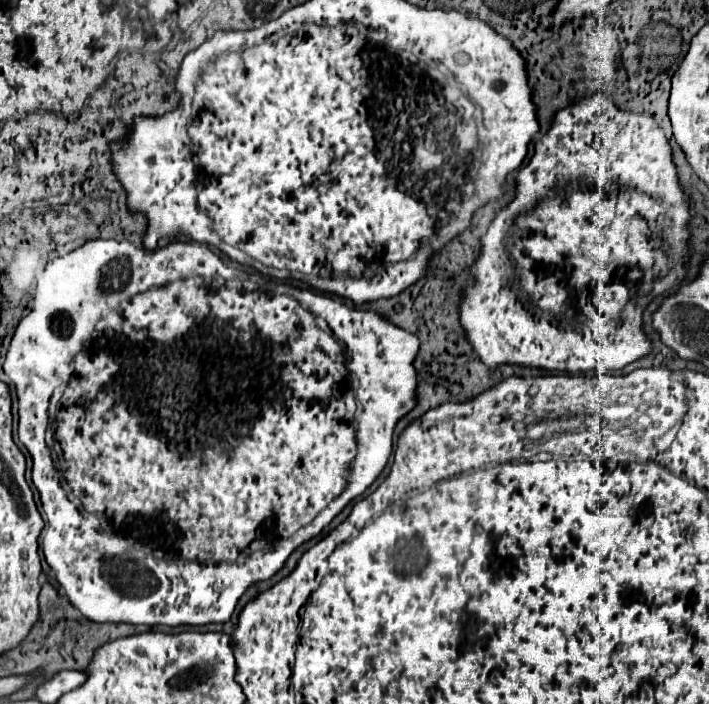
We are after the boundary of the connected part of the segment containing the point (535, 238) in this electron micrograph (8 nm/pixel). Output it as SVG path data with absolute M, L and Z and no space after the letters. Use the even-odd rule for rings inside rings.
M597 92L597 94L593 94L593 96L591 96L591 98L585 98L585 100L579 100L579 104L575 104L575 106L567 106L567 108L563 108L563 110L559 110L559 112L557 112L557 114L555 114L555 118L553 118L553 126L551 126L551 130L549 130L549 132L547 132L547 134L545 134L545 136L541 136L541 138L539 138L539 142L537 142L537 152L535 152L535 156L533 156L533 158L531 158L531 162L529 162L529 164L527 164L527 166L525 166L525 168L521 168L521 169L520 169L520 171L519 171L519 173L518 173L518 175L517 175L517 176L516 176L516 196L515 196L515 200L513 200L513 202L511 202L511 204L509 204L509 205L508 205L508 206L506 206L506 207L505 207L505 208L503 208L503 209L502 209L502 210L501 210L501 211L500 211L500 212L499 212L499 213L498 213L498 214L497 214L497 215L496 215L496 217L495 217L495 219L494 219L494 220L493 220L493 222L492 222L492 223L491 223L491 224L490 224L490 226L489 226L489 227L488 227L488 230L487 230L487 232L486 232L486 234L485 234L485 235L484 235L484 236L483 236L483 237L482 237L482 238L481 238L481 258L479 258L479 262L477 262L477 264L475 264L475 268L473 268L473 274L475 274L475 280L477 280L477 284L473 284L473 286L471 286L471 288L469 288L469 290L467 290L467 294L465 294L465 298L463 298L463 302L461 302L461 324L463 324L463 328L465 328L465 332L467 332L467 338L469 338L469 342L471 342L471 344L473 344L473 348L475 348L475 350L477 350L477 354L479 354L479 356L481 356L481 360L483 360L483 362L485 362L485 364L487 364L487 366L499 366L499 364L521 364L521 366L537 366L537 368L545 368L545 370L549 370L549 371L559 371L559 372L565 372L565 373L569 373L569 374L571 374L571 375L576 375L576 374L579 374L579 373L585 373L585 374L586 374L586 373L595 373L595 374L607 374L607 373L610 373L610 371L617 371L617 370L619 370L619 368L623 368L623 366L627 366L627 364L631 364L631 362L633 362L633 360L637 360L637 358L641 358L641 356L645 356L645 354L649 354L649 352L651 352L651 340L649 340L649 338L647 338L647 336L645 336L645 332L644 332L644 331L643 331L643 329L642 329L642 322L643 322L643 321L642 321L642 313L643 313L643 312L642 312L642 311L643 311L643 309L644 309L644 308L645 308L645 307L646 307L646 305L644 305L644 302L643 302L643 301L644 301L644 296L645 296L645 295L644 295L644 294L646 294L646 293L648 293L648 297L649 297L649 296L650 296L650 295L651 295L651 298L654 298L654 297L656 297L656 296L658 296L658 295L660 295L660 294L663 294L663 295L665 295L665 294L667 294L667 293L668 293L668 292L671 292L671 291L672 291L672 290L673 290L673 289L674 289L674 288L676 288L676 287L677 287L677 286L679 286L679 285L681 285L681 284L682 284L682 281L683 281L683 279L684 279L684 277L685 277L685 273L686 273L686 268L685 268L685 265L684 265L684 264L685 264L685 263L686 263L686 261L687 261L687 260L688 260L688 258L689 258L689 256L690 256L690 251L689 251L689 250L688 250L688 248L687 248L687 242L688 242L688 240L689 240L689 232L687 232L687 230L685 230L685 224L687 224L687 220L689 220L689 212L687 212L687 204L685 204L685 202L683 202L683 192L681 192L681 188L679 188L679 184L677 184L677 172L675 172L675 166L673 166L673 162L671 162L671 146L669 146L669 142L667 142L667 138L665 138L665 134L663 134L663 130L661 130L661 128L657 128L657 126L655 126L655 122L653 122L653 120L651 120L651 118L647 118L647 116L641 116L641 114L631 114L631 112L623 112L623 110L619 110L619 108L617 108L617 106L615 106L615 104L613 104L613 102L611 102L611 100L609 100L609 98L607 98L607 96L605 96L605 94L603 94L603 92ZM565 238L569 238L569 240L571 240L571 244L567 244L567 246L563 246L563 242L565 242ZM661 242L663 242L663 245L662 245L662 248L663 248L663 249L664 249L664 252L665 252L665 254L666 254L666 256L667 256L667 257L668 257L668 258L673 258L673 259L674 259L674 266L672 266L672 267L671 267L671 269L670 269L670 270L669 270L669 272L668 272L668 274L667 274L667 275L666 275L666 277L663 277L663 278L657 278L657 279L655 279L655 280L654 280L654 281L653 281L653 282L652 282L652 283L651 283L651 284L647 284L647 283L644 283L644 284L638 284L638 285L637 285L637 289L636 289L636 293L635 293L635 294L634 294L634 295L633 295L633 296L631 296L631 288L633 288L633 280L635 280L635 276L631 276L631 274L629 274L629 272L631 272L631 270L635 270L635 268L639 268L639 270L641 270L641 280L643 280L643 282L651 282L651 280L653 280L653 278L655 278L655 276L663 276L663 274L665 274L665 272L667 272L667 268L669 268L669 266L671 266L671 260L667 260L667 258L665 258L665 254L663 254L663 250L661 250Z

